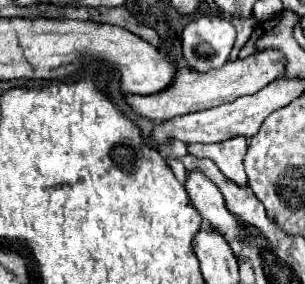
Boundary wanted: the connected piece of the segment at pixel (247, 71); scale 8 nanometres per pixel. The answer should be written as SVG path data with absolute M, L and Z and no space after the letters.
M266 49L248 59L228 61L222 69L208 71L208 73L198 73L188 67L182 67L176 71L172 83L164 91L158 91L152 95L126 95L124 99L128 101L128 107L132 109L132 113L136 113L144 119L150 119L150 121L164 121L164 119L172 119L176 115L212 109L222 103L230 103L242 95L252 95L252 93L260 91L264 85L268 85L270 81L278 79L284 71L284 63L286 61L284 61L284 55L280 49Z

